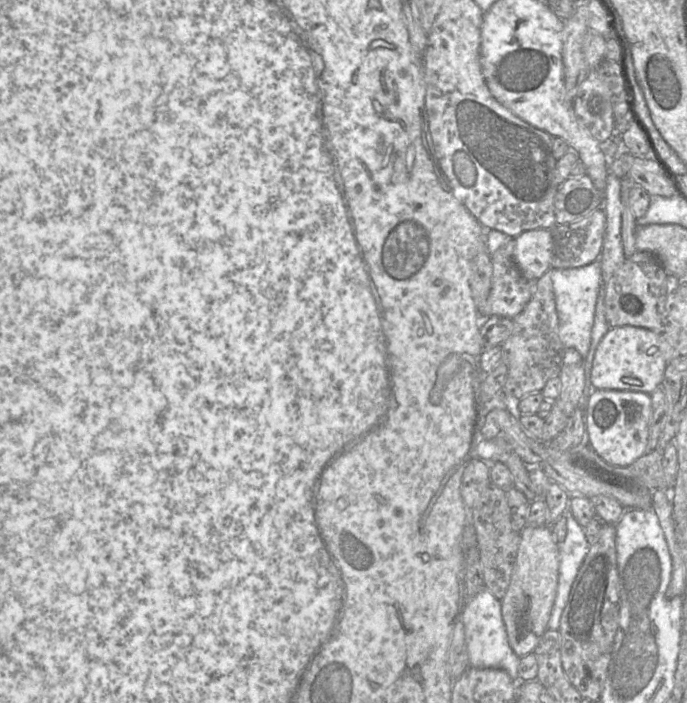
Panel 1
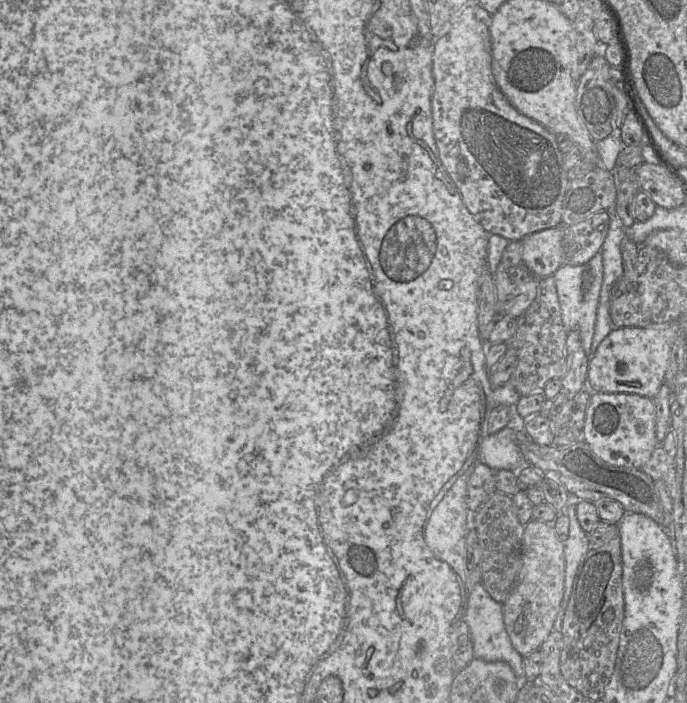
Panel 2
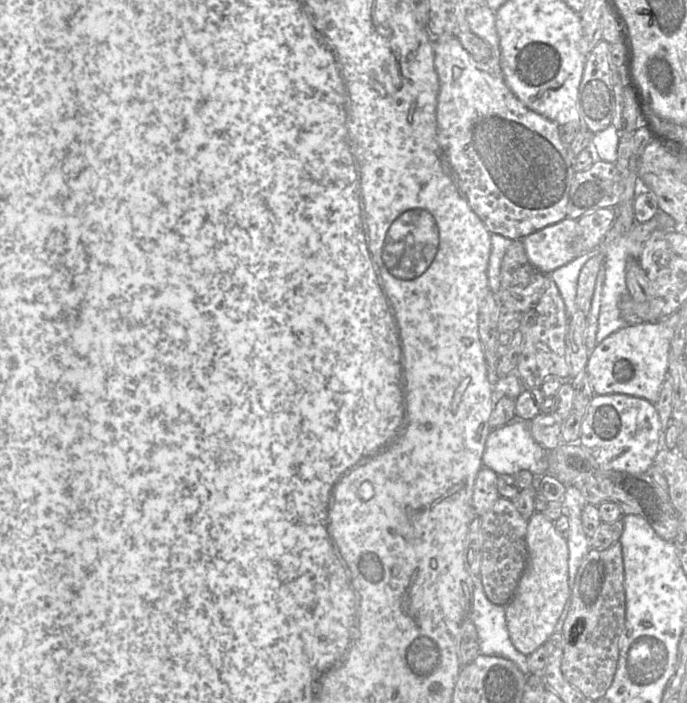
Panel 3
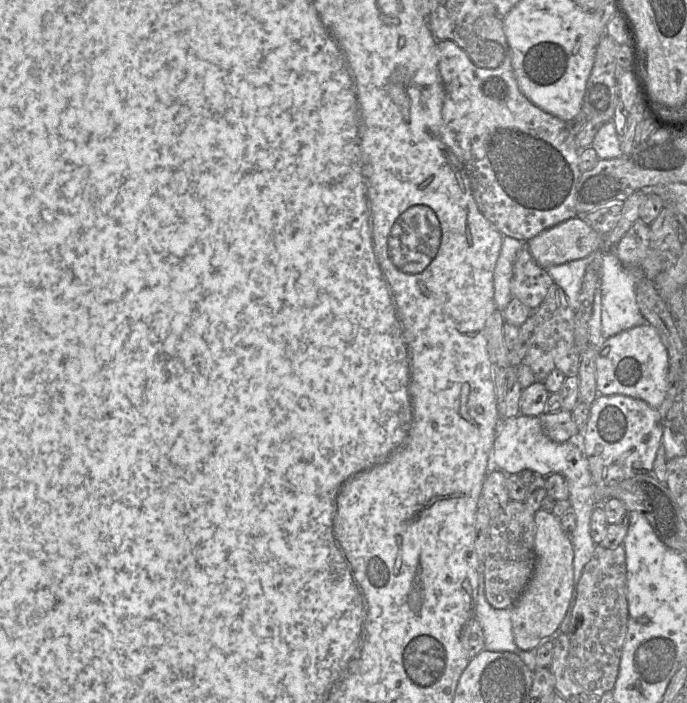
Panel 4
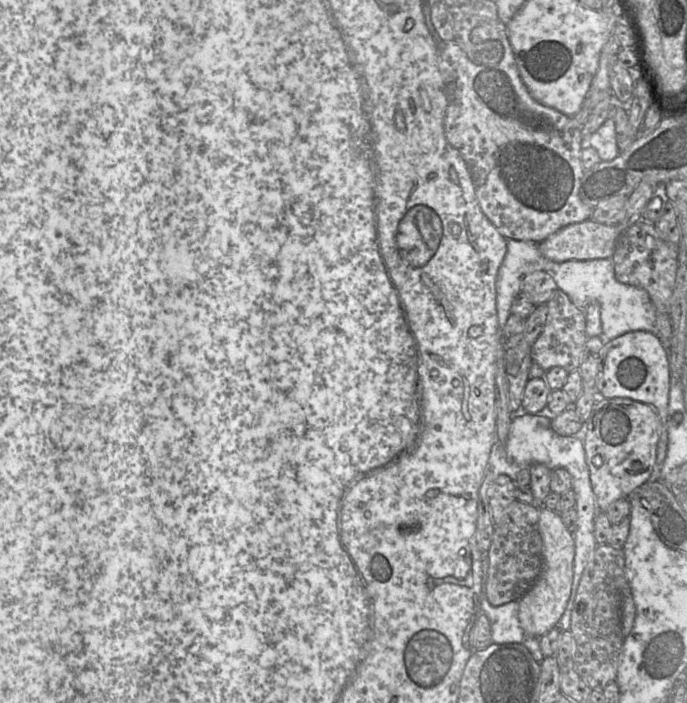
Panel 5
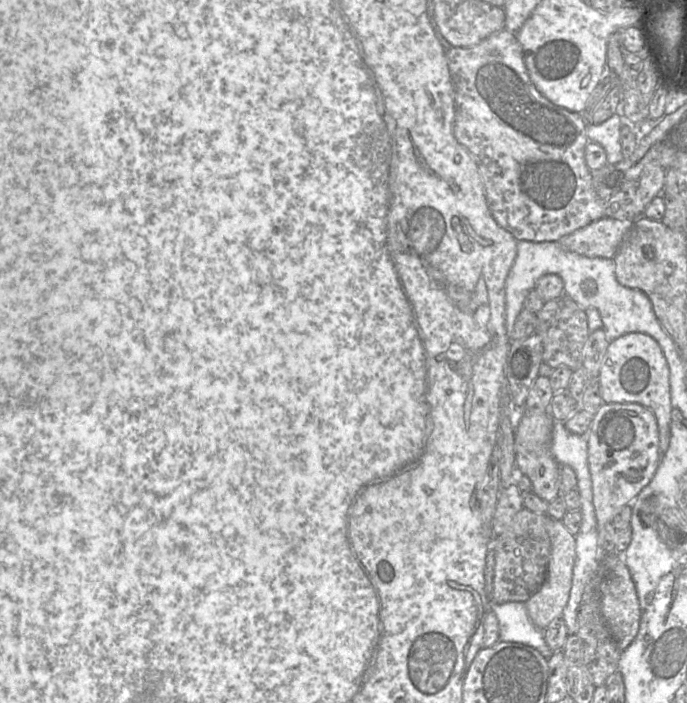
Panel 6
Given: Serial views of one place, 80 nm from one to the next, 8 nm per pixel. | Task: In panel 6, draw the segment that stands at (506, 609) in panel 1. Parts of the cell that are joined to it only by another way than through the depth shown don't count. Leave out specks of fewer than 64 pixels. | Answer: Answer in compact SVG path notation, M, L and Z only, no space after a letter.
M548 516L546 530L551 540L551 555L547 577L540 589L525 602L530 620L542 630L545 630L555 619L562 616L570 595L576 557L575 536L570 533L562 521Z

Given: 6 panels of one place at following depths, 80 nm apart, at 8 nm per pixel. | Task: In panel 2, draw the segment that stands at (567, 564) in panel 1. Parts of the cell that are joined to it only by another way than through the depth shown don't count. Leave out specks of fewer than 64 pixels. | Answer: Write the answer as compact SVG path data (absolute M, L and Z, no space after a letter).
M569 494L568 503L559 513L566 514L569 518L569 536L564 542L564 594L560 610L553 625L553 631L555 632L559 632L561 622L563 622L577 569L590 549L587 533L582 529L576 514L576 505L582 500L583 499L578 498L576 495Z

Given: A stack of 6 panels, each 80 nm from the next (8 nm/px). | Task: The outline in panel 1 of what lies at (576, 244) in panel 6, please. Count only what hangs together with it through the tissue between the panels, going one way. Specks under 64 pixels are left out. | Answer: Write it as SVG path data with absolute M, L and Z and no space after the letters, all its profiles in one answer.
M533 229L515 239L517 265L530 280L537 280L552 268L554 242L550 229Z

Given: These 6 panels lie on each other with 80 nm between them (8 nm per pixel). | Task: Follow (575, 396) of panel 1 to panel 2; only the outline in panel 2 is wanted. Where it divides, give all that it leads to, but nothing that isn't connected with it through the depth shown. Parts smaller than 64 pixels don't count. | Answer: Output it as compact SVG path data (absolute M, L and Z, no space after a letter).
M577 330L567 333L566 365L566 374L561 379L562 392L568 392L571 397L575 397L586 386L589 366L589 356L583 350Z

